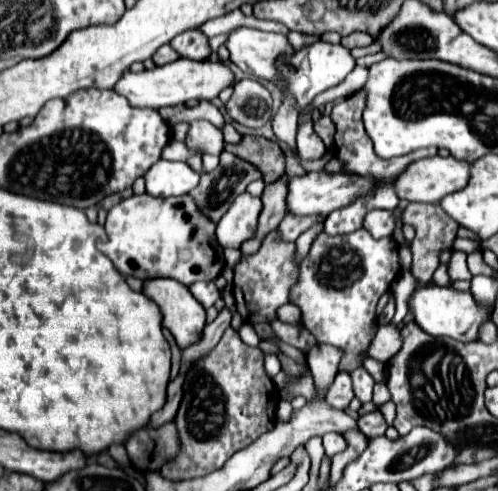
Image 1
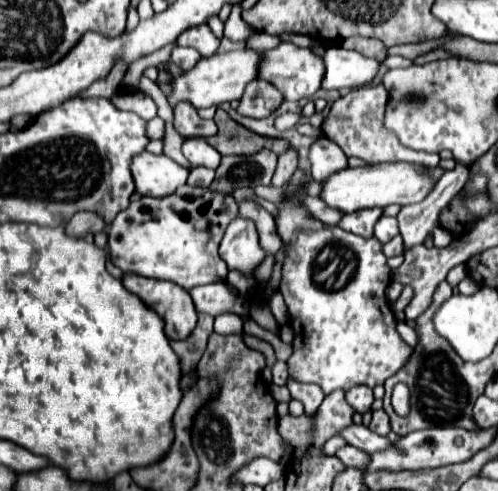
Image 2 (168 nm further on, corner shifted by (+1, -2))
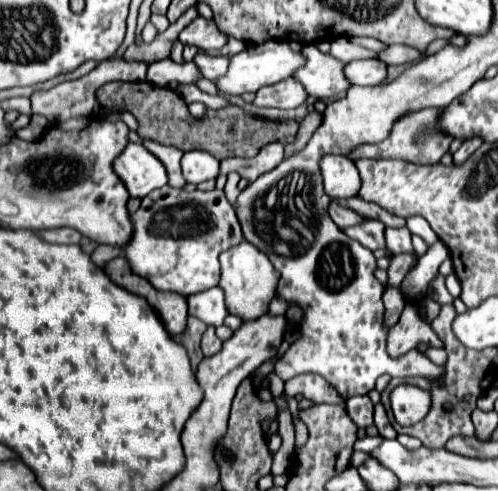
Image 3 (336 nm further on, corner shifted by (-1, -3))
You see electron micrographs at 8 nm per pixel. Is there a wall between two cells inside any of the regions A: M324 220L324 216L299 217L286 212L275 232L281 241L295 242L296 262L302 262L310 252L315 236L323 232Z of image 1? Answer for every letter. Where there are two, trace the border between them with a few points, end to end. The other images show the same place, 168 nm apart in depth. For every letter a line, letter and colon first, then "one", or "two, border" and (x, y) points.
A: two, border (322, 222), (319, 221), (309, 226), (295, 241)

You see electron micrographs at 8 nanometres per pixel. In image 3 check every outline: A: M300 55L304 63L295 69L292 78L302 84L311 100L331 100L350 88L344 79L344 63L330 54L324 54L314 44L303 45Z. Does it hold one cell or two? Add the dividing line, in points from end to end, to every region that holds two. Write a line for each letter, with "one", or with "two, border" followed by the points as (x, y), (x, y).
A: one

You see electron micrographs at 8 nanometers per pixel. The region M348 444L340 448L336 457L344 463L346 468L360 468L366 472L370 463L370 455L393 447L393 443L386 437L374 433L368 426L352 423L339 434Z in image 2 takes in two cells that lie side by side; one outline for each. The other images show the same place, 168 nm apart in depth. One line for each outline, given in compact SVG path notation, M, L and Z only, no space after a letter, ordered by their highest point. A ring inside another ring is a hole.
M352 423L339 434L348 444L373 455L374 453L384 451L386 448L393 447L393 443L386 437L374 433L368 426Z
M346 444L345 447L340 448L336 457L344 463L346 468L360 468L361 472L366 472L367 464L370 463L370 454L353 447L351 444Z

